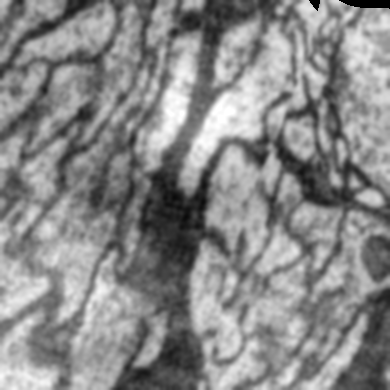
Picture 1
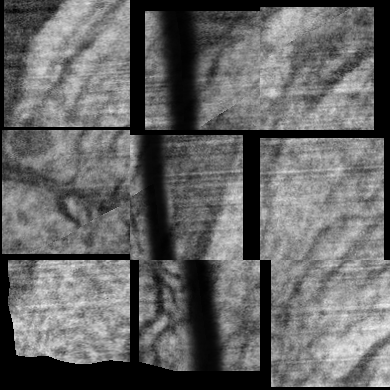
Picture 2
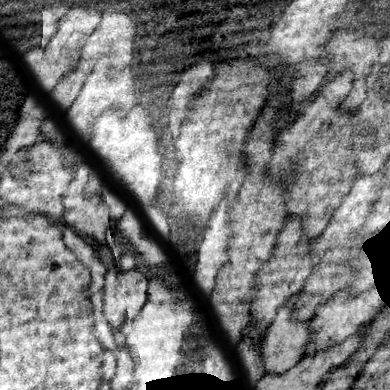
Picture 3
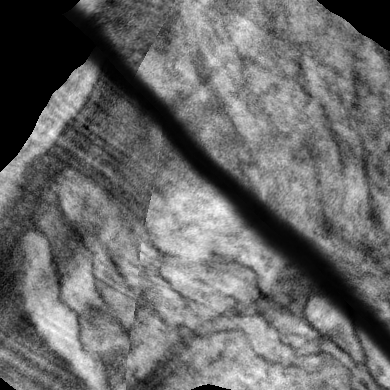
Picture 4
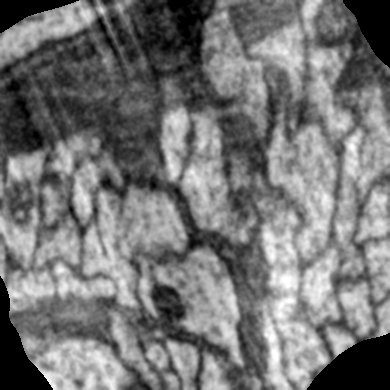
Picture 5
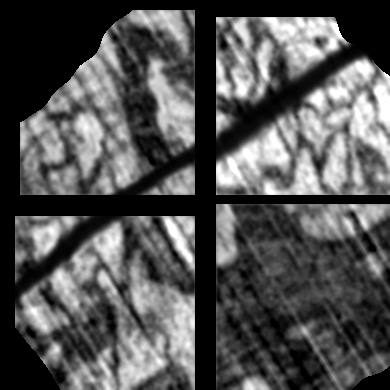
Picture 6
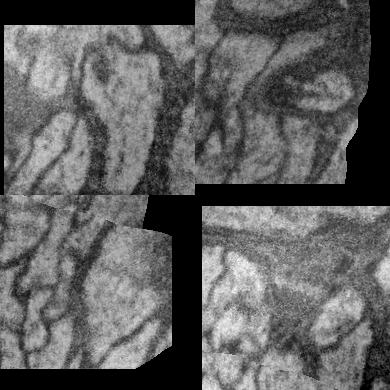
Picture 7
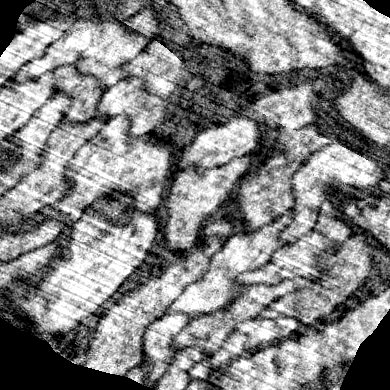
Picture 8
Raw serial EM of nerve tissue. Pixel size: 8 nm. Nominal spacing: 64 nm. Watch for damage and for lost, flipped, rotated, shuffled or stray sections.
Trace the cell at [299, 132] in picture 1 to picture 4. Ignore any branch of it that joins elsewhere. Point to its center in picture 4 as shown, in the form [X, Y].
[293, 329]

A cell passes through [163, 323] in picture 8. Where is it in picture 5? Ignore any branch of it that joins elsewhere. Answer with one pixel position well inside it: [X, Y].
[319, 300]

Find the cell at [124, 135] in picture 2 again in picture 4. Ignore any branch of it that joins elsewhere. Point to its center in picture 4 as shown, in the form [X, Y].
[193, 281]

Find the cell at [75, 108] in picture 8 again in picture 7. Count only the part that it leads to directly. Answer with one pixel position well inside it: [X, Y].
[229, 362]

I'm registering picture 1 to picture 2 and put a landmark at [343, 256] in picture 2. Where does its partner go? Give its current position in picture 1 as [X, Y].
[70, 120]

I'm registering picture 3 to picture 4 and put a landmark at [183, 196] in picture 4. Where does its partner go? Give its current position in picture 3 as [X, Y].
[131, 142]

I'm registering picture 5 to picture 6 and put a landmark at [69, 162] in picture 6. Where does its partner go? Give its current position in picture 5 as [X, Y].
[335, 292]

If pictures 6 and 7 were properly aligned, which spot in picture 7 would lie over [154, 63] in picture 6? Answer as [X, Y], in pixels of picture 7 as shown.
[133, 162]

